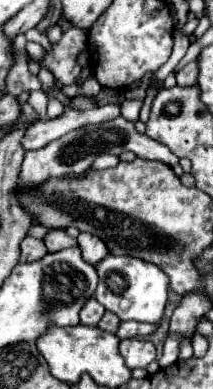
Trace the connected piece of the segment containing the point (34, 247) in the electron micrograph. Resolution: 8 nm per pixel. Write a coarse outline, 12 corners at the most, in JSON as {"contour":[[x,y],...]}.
{"contour":[[25,237],[21,261],[37,261],[47,255],[43,239]]}

